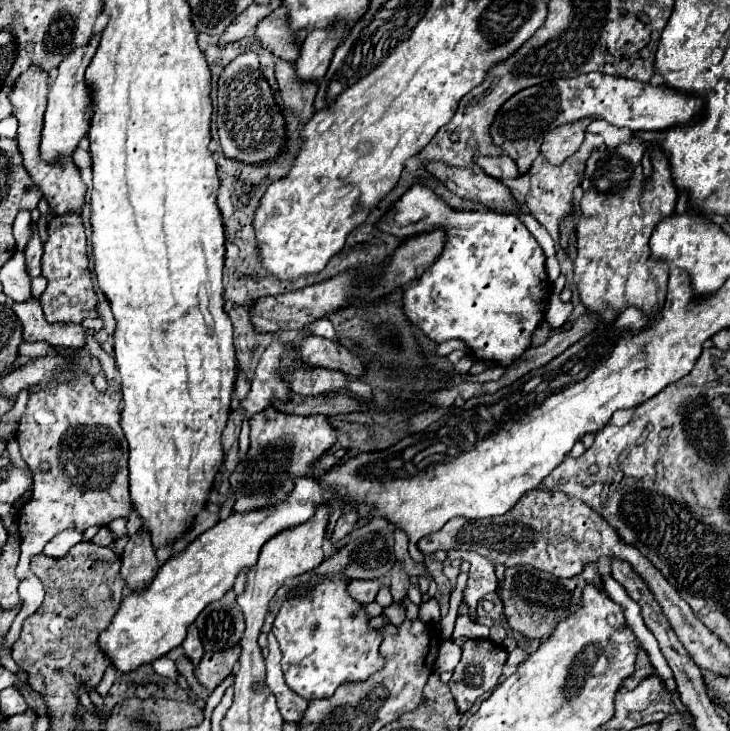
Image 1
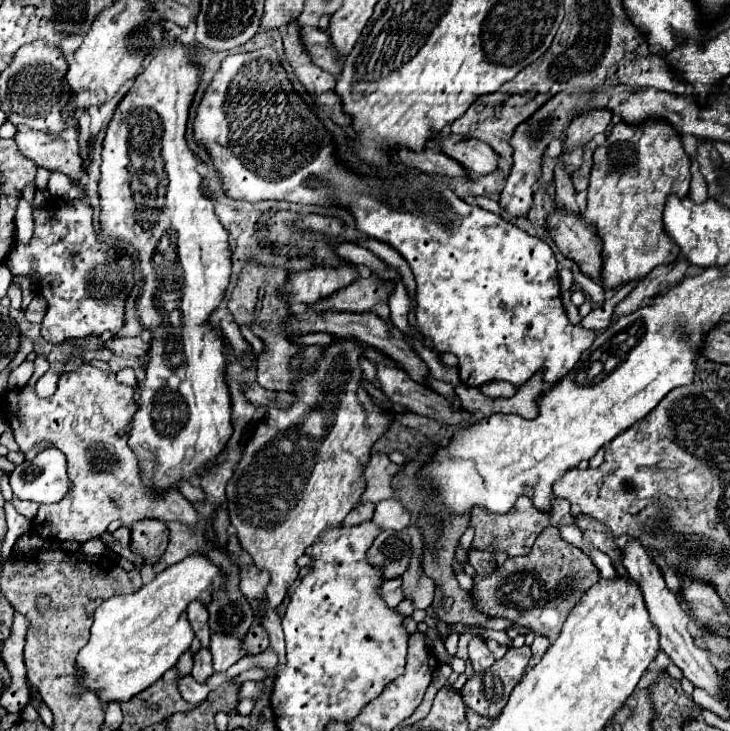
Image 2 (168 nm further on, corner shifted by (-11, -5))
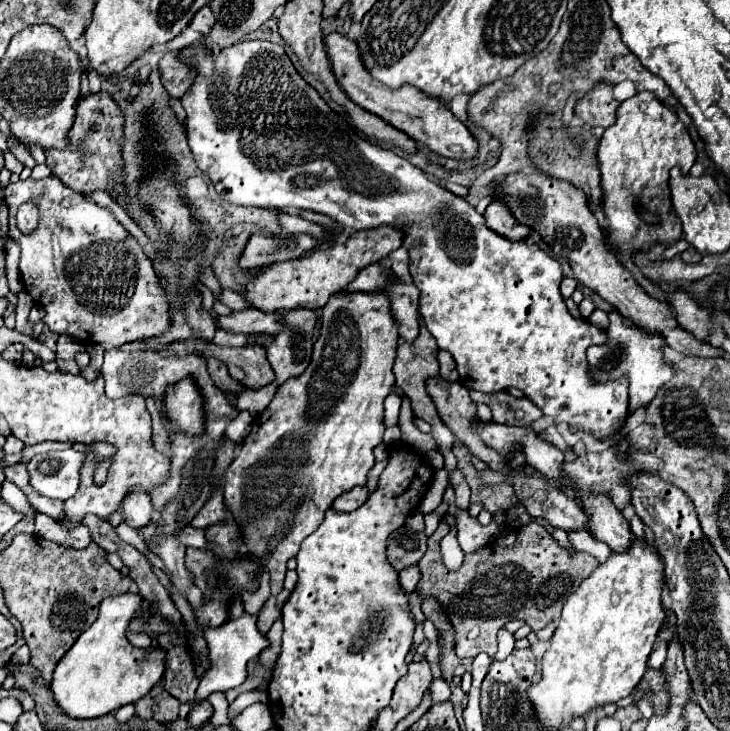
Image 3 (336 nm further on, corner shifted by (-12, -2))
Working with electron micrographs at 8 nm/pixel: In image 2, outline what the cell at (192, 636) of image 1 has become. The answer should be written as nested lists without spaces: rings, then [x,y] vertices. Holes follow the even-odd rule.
[[[193,601],[189,607],[187,607],[187,617],[189,617],[189,623],[195,631],[195,637],[199,639],[201,647],[203,649],[209,649],[209,625],[207,625],[207,609],[199,603],[199,601]]]

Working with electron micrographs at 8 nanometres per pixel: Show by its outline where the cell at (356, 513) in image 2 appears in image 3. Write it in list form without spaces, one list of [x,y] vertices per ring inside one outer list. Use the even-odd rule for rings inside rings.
[[[358,486],[354,490],[348,490],[346,494],[338,496],[332,504],[334,510],[340,510],[340,512],[350,512],[350,510],[356,510],[358,506],[362,506],[366,502],[366,496],[368,496],[368,488],[366,486]]]

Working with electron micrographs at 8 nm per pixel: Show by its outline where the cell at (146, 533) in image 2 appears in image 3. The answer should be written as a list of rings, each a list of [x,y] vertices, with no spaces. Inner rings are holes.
[[[132,488],[132,492],[128,492],[128,498],[124,498],[122,512],[128,526],[132,526],[134,530],[142,530],[152,518],[150,496],[140,488]]]

